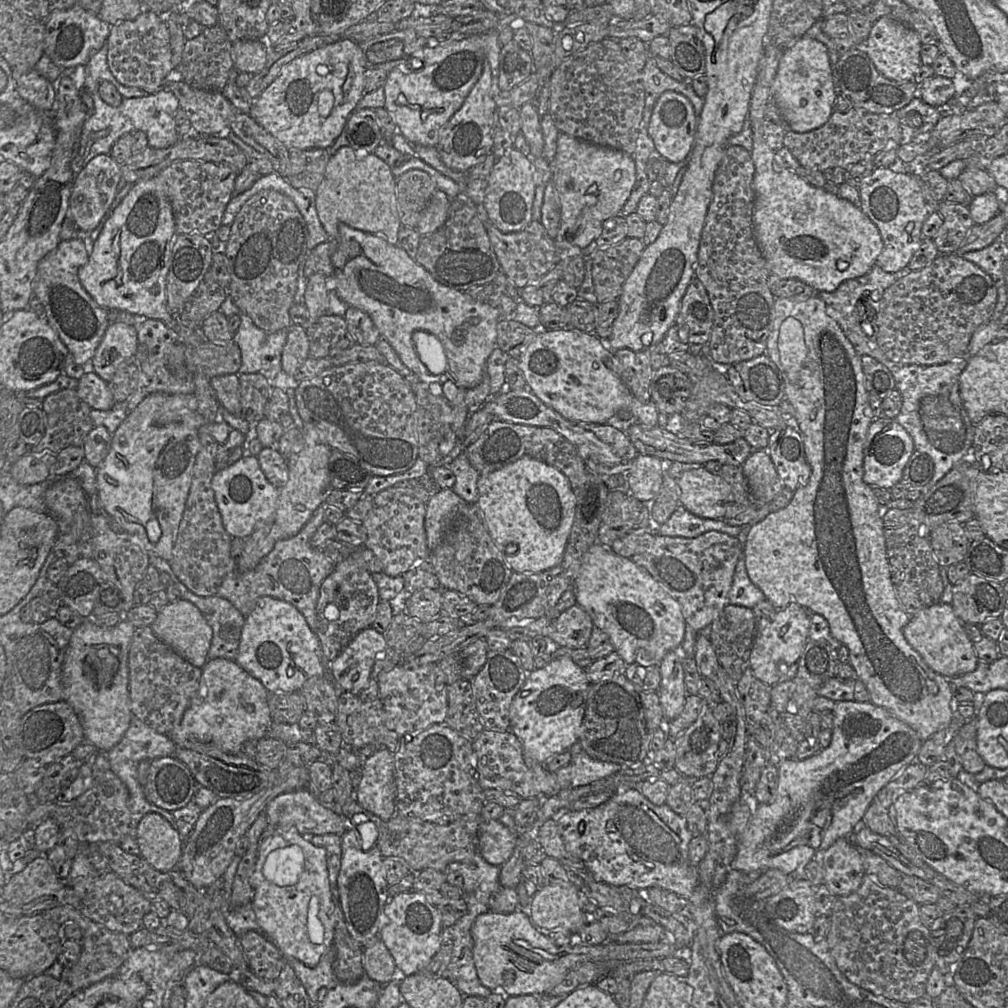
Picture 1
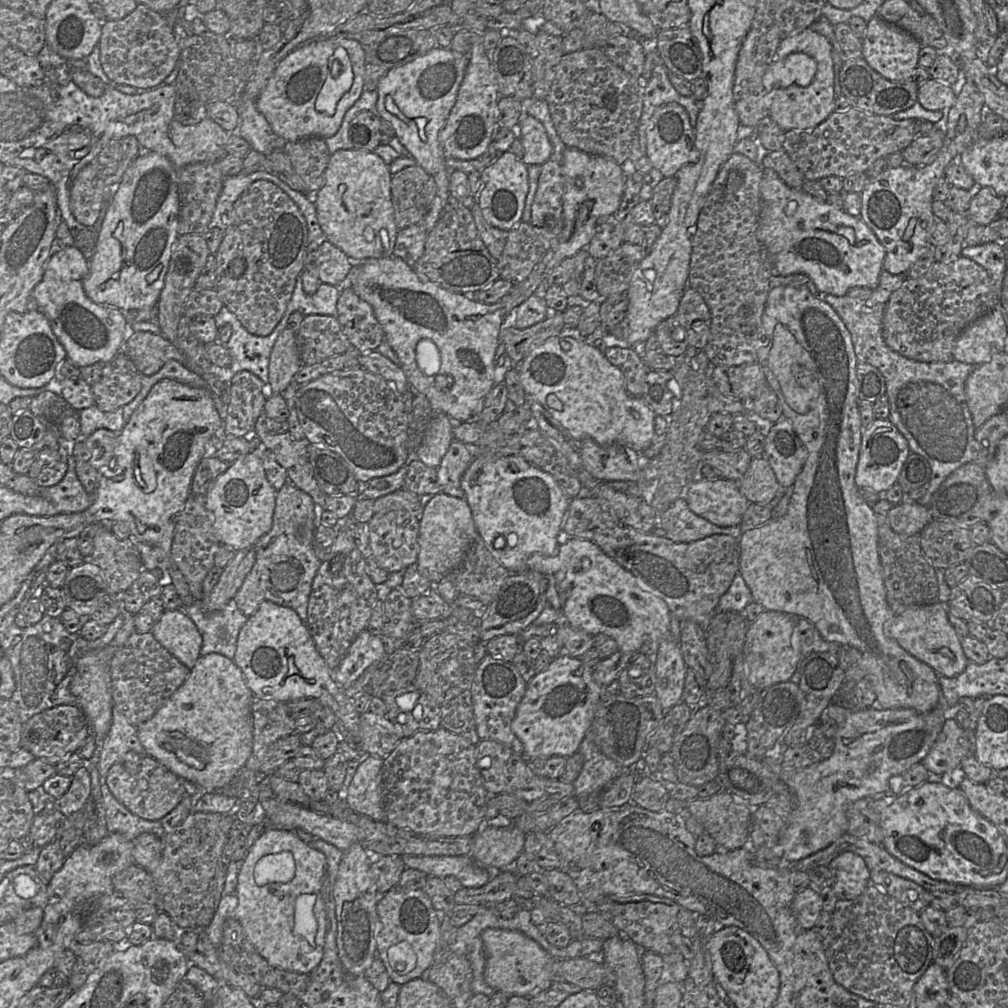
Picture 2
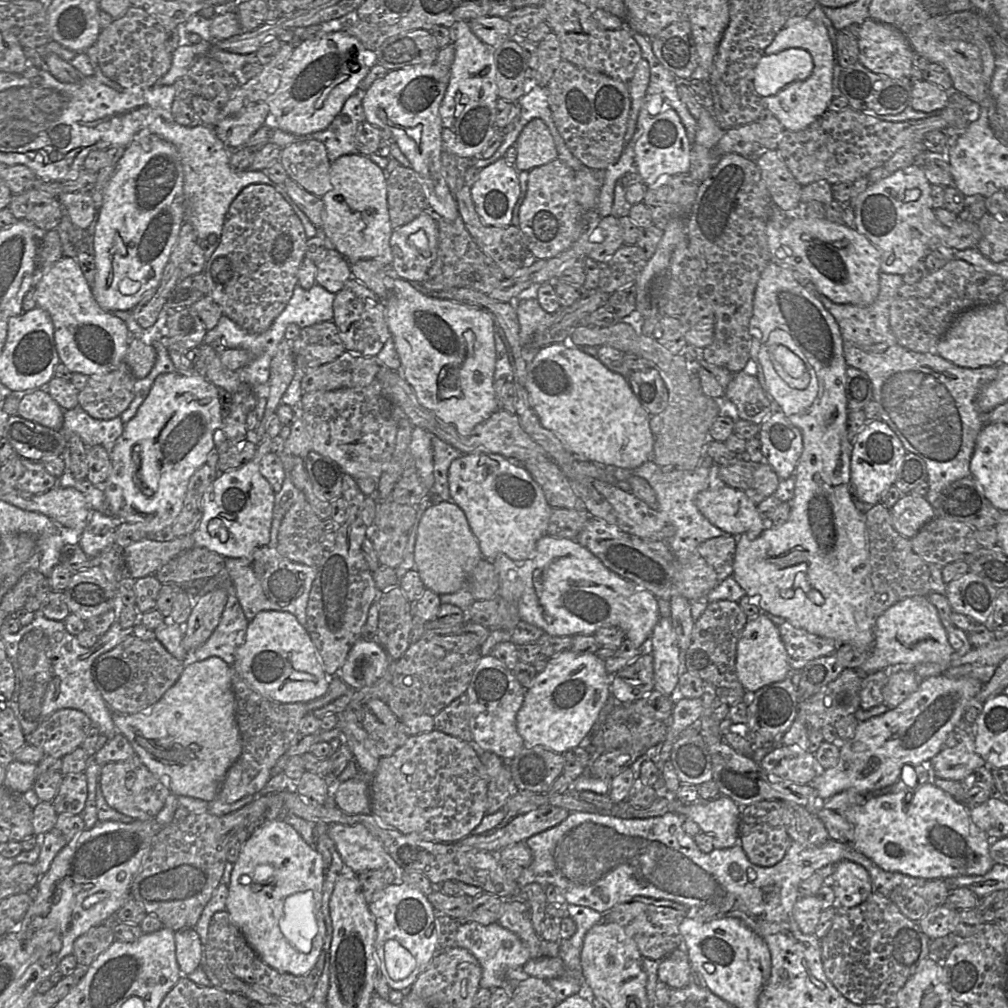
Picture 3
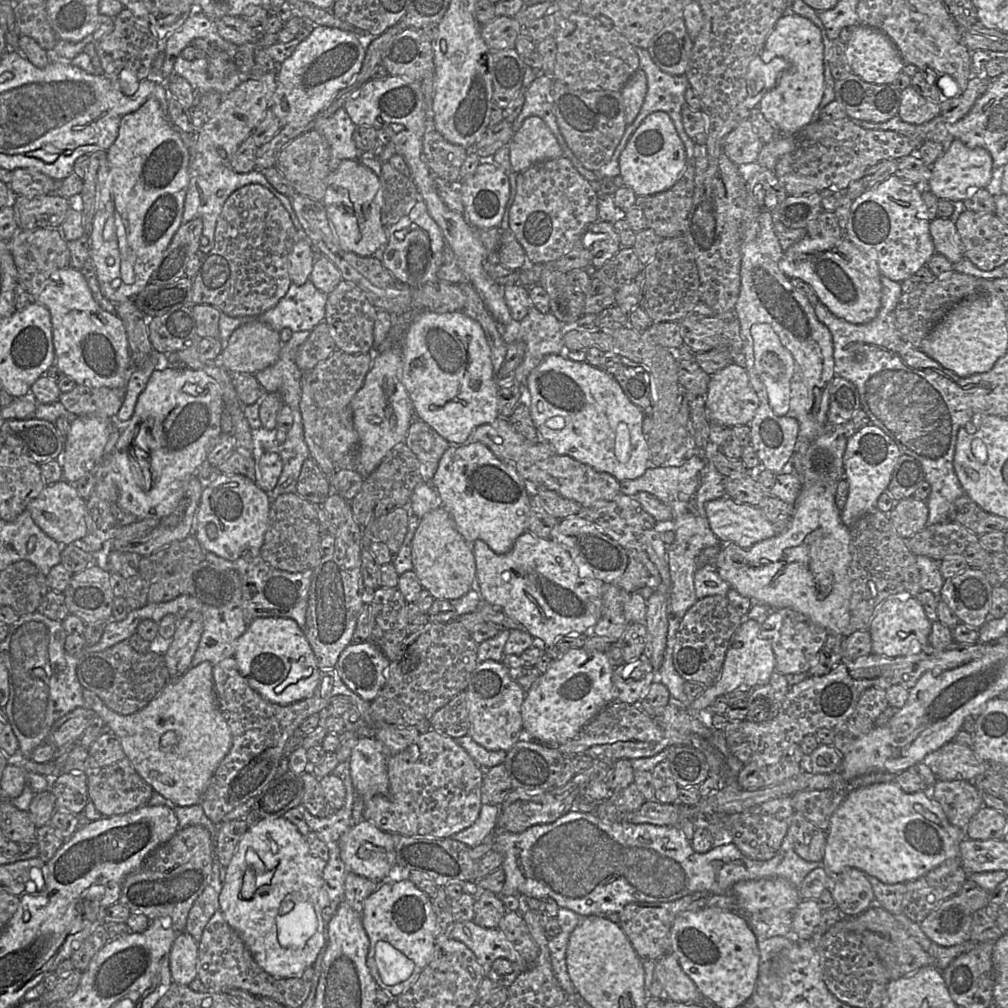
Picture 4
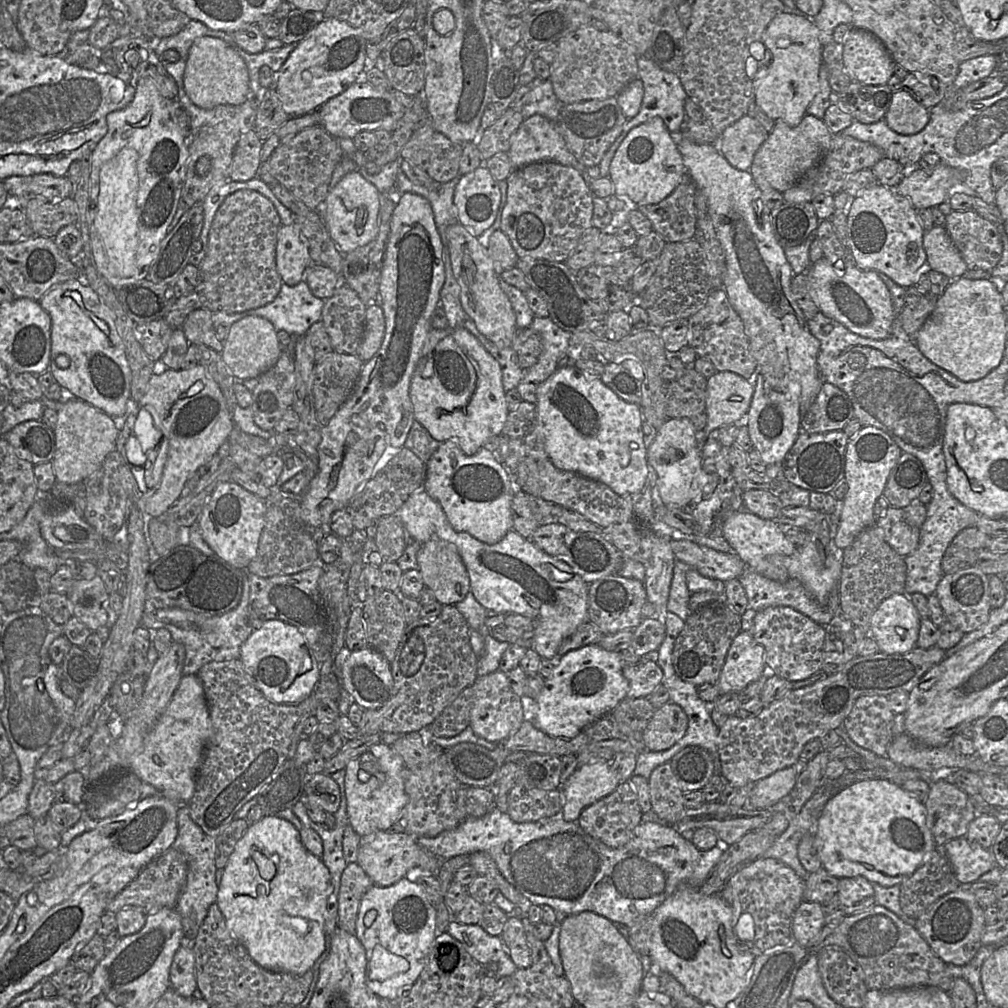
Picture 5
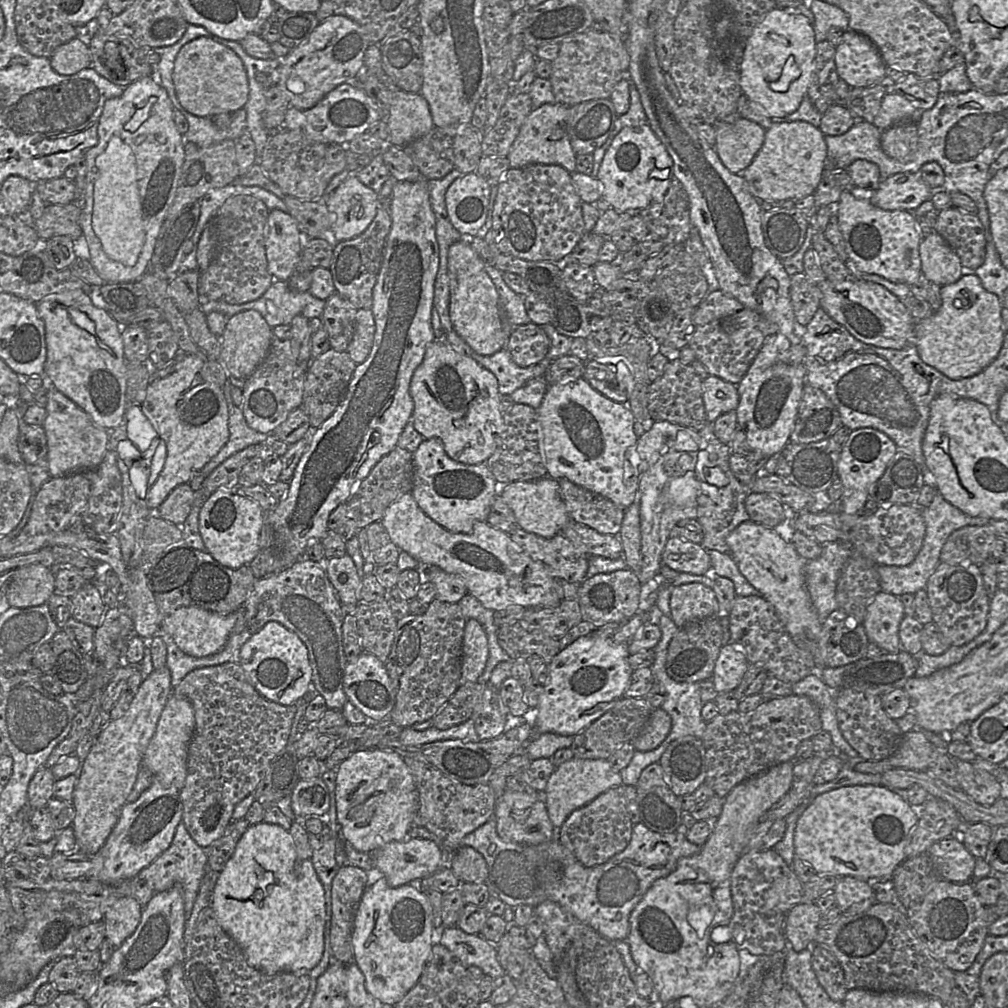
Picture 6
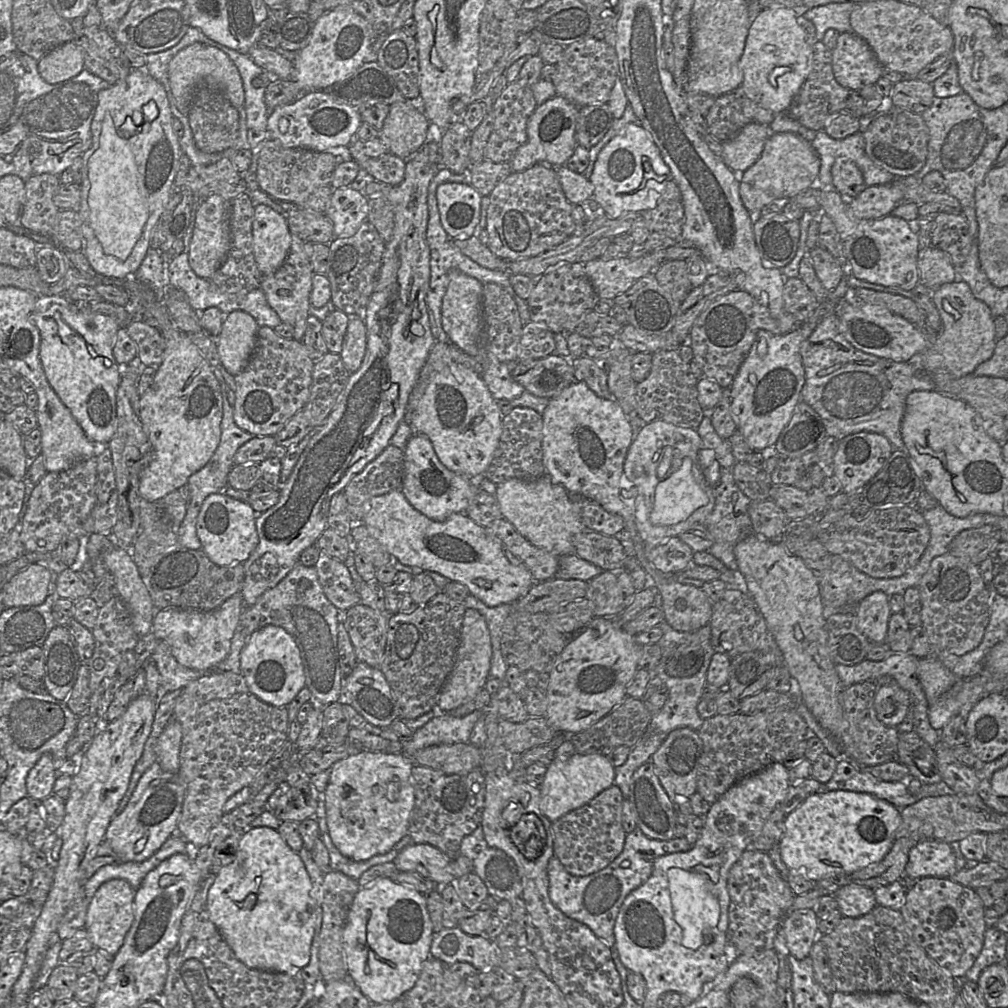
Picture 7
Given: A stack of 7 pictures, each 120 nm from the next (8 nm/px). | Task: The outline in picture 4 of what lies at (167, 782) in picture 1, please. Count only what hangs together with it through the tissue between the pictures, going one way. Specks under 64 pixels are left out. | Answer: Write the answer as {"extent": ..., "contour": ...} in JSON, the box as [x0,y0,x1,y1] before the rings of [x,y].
{"extent":[86,757,154,816],"contour":[[[126,757],[109,766],[88,770],[86,773],[88,798],[103,816],[123,815],[132,812],[148,804],[154,791]]]}

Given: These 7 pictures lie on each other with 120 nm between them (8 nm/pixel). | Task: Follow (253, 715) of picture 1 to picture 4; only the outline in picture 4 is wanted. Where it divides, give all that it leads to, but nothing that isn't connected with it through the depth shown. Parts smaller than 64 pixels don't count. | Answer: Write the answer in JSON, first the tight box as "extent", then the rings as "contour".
{"extent":[83,661,232,806],"contour":[[[204,661],[195,667],[191,666],[181,676],[170,679],[148,705],[130,715],[114,712],[95,693],[85,688],[83,698],[86,707],[92,709],[119,738],[126,757],[155,792],[178,806],[200,804],[213,774],[232,746],[231,730],[214,691],[213,664]]]}

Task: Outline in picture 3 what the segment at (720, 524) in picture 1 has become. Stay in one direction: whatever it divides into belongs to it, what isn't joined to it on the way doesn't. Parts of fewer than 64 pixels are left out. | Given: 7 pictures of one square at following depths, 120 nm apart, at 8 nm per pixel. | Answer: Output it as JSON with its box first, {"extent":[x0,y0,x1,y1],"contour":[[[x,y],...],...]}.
{"extent":[632,459,731,560],"contour":[[[652,459],[647,460],[638,468],[632,470],[633,475],[644,478],[654,489],[657,496],[657,509],[663,515],[666,524],[675,527],[676,533],[666,539],[668,546],[678,560],[685,560],[704,541],[716,537],[730,537],[731,535],[711,524],[698,510],[695,498],[698,493],[721,484],[716,476],[704,477],[695,470],[681,470],[662,468]]]}

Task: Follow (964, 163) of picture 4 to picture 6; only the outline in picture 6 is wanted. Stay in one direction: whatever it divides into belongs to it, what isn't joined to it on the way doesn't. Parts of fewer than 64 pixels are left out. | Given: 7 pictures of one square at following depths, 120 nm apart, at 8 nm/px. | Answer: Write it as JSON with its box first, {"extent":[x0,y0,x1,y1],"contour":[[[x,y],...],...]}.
{"extent":[870,173,932,211],"contour":[[[897,173],[883,179],[872,192],[870,202],[883,210],[914,211],[932,198],[932,188],[919,173]]]}

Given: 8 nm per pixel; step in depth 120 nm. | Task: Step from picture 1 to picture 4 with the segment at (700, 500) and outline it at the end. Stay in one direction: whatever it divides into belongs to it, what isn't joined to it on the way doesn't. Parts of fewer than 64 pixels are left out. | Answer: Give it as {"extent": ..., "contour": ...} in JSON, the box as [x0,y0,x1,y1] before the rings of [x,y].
{"extent":[705,496,776,549],"contour":[[[726,496],[708,501],[705,509],[711,529],[722,543],[734,543],[747,549],[758,542],[776,536],[774,523],[765,517],[758,506],[737,503]]]}

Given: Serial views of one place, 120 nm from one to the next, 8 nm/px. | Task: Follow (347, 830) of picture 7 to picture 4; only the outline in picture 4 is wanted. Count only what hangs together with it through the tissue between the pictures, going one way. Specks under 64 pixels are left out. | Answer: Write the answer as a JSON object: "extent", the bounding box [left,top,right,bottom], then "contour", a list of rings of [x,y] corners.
{"extent":[350,737,388,802],"contour":[[[360,737],[350,756],[350,773],[356,793],[366,802],[375,795],[388,795],[388,757],[375,738]]]}

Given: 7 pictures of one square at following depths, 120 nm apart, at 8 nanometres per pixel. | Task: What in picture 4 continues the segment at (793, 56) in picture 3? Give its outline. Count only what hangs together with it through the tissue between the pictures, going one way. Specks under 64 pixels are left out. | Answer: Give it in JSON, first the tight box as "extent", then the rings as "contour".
{"extent":[747,55,791,94],"contour":[[[761,55],[756,56],[748,66],[747,84],[754,94],[765,94],[773,89],[781,77],[783,71],[788,70],[791,63],[781,57],[775,57],[765,63]]]}

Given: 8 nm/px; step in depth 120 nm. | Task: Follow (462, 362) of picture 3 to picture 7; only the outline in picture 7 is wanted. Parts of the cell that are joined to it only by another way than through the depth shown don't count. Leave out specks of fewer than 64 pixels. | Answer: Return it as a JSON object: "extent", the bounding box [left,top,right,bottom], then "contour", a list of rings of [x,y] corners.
{"extent":[408,365,502,479],"contour":[[[463,365],[444,368],[426,388],[408,421],[414,433],[423,434],[431,441],[439,461],[450,471],[468,479],[484,476],[498,447],[502,434],[502,414],[481,374]]]}

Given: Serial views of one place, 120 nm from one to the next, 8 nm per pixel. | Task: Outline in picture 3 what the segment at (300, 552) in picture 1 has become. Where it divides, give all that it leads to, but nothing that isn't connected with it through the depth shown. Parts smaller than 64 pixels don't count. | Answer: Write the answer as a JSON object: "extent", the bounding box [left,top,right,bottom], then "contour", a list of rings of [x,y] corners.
{"extent":[225,475,317,626],"contour":[[[285,475],[281,489],[274,498],[269,542],[255,548],[246,557],[225,558],[225,571],[235,587],[238,601],[248,621],[251,621],[260,611],[277,610],[290,612],[296,616],[300,624],[306,626],[309,593],[317,567],[291,561],[277,550],[278,533],[284,515],[293,504],[305,500],[304,493],[293,484],[290,475]]]}

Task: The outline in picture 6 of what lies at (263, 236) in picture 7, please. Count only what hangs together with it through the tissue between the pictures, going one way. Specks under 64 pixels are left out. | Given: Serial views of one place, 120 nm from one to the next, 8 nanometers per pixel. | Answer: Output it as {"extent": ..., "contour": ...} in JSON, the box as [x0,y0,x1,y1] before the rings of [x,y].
{"extent":[264,211,305,282],"contour":[[[269,211],[264,241],[269,273],[274,280],[287,282],[301,259],[305,242],[297,222],[288,213]]]}

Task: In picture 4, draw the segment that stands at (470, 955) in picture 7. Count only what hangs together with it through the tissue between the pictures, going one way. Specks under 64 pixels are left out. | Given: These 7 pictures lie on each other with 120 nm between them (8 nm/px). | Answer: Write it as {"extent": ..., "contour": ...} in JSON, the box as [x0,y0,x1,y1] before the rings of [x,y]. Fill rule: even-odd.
{"extent":[450,922,527,988],"contour":[[[455,922],[450,937],[464,943],[475,955],[476,960],[483,968],[485,977],[489,977],[498,985],[507,988],[527,965],[512,943],[506,938],[503,931],[497,928],[485,928],[475,922]],[[498,959],[510,960],[514,965],[514,971],[499,976],[491,966]]]}

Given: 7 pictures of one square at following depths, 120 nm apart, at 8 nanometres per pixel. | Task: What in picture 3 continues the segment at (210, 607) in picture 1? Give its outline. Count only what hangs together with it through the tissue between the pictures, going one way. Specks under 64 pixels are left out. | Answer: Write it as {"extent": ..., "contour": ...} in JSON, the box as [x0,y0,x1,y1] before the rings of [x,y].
{"extent":[181,570,249,666],"contour":[[[225,570],[207,579],[204,587],[198,593],[198,598],[219,587],[225,587],[228,594],[219,623],[202,645],[193,652],[188,652],[185,660],[181,661],[184,666],[211,656],[221,658],[230,666],[234,664],[235,650],[242,643],[249,621],[243,613],[235,587]]]}

